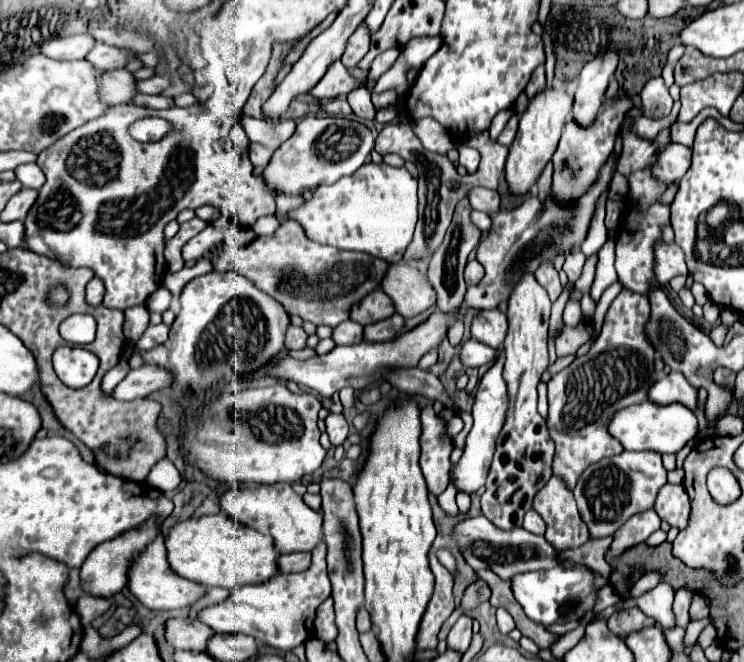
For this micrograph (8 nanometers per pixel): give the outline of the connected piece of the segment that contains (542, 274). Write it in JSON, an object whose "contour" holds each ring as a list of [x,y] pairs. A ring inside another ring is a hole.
{"contour":[[[541,264],[541,268],[537,270],[535,278],[547,290],[550,300],[555,302],[559,298],[559,294],[561,294],[561,282],[557,270],[551,264]]]}

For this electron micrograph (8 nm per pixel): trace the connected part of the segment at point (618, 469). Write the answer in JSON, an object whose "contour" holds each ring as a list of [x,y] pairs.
{"contour":[[[623,452],[587,466],[575,484],[573,494],[591,538],[615,534],[631,516],[651,510],[655,506],[655,496],[665,482],[667,472],[661,464],[661,456],[655,452]]]}

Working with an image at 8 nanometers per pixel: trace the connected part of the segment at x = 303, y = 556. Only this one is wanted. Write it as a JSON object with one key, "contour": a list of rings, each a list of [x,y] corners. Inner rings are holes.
{"contour":[[[293,552],[279,558],[281,572],[303,572],[311,566],[311,552]]]}

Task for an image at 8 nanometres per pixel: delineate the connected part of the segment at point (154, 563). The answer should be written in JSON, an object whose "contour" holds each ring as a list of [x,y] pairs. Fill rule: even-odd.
{"contour":[[[163,536],[155,538],[151,542],[151,546],[147,546],[147,550],[143,554],[139,554],[139,558],[135,560],[131,572],[129,572],[129,584],[131,592],[151,610],[173,610],[173,608],[187,608],[191,604],[195,604],[199,598],[205,596],[207,588],[199,586],[197,582],[191,582],[187,578],[179,578],[169,562],[167,562],[167,550],[163,544]]]}

